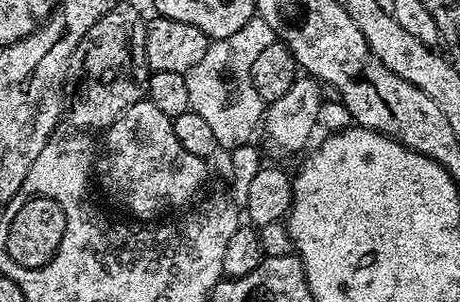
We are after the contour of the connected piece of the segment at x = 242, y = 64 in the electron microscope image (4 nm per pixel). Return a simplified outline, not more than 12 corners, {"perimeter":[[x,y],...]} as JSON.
{"perimeter":[[253,16],[185,74],[189,108],[230,151],[266,112],[251,63],[275,40]]}

